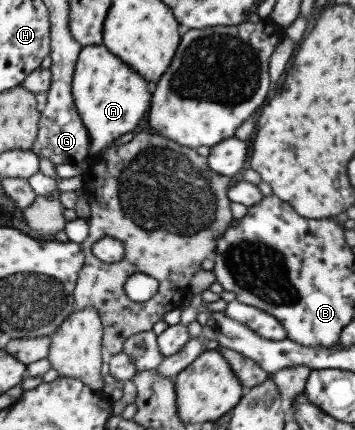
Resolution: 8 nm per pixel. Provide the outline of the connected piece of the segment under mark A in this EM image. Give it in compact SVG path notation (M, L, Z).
M102 43L83 46L78 53L72 75L70 93L77 113L89 134L88 158L96 158L99 150L114 139L133 132L149 107L149 91L141 74L133 73L125 62L114 56Z

